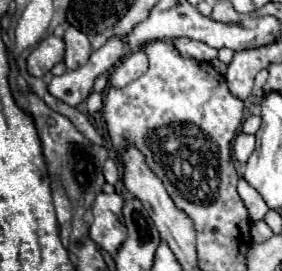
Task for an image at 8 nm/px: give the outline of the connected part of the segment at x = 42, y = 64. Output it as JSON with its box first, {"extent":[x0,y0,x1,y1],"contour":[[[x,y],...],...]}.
{"extent":[28,35,64,77],"contour":[[[50,35],[42,39],[36,49],[28,57],[28,71],[34,77],[44,77],[56,63],[64,59],[64,45],[62,39],[56,35]]]}

